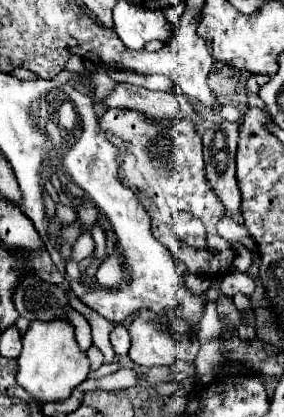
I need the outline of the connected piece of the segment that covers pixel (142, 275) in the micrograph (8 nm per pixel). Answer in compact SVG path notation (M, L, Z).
M60 85L60 91L68 95L68 101L72 101L76 113L78 113L78 123L80 123L80 137L72 145L64 145L60 149L60 163L62 169L72 177L72 181L86 191L86 197L106 215L110 221L114 233L118 235L118 249L122 257L122 267L126 271L124 281L120 283L118 289L104 289L104 287L86 287L80 281L68 279L70 289L74 295L98 311L102 317L114 321L114 323L124 323L128 315L134 311L146 307L150 311L166 311L166 309L178 309L180 315L186 315L194 323L194 331L198 329L198 321L204 315L204 297L192 295L184 285L182 277L184 273L176 269L174 259L166 247L162 247L150 233L150 217L140 205L138 197L120 183L118 179L118 163L116 155L118 149L106 139L104 131L98 127L98 117L92 107L92 99L70 85Z

